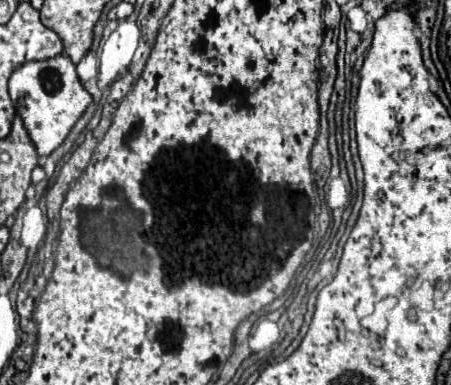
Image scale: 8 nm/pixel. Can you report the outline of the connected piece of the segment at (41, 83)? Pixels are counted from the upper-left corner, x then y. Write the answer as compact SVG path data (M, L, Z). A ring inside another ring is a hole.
M67 56L23 64L23 68L17 68L9 78L9 94L39 156L49 156L67 138L75 122L91 104L91 96L81 86L75 64Z

